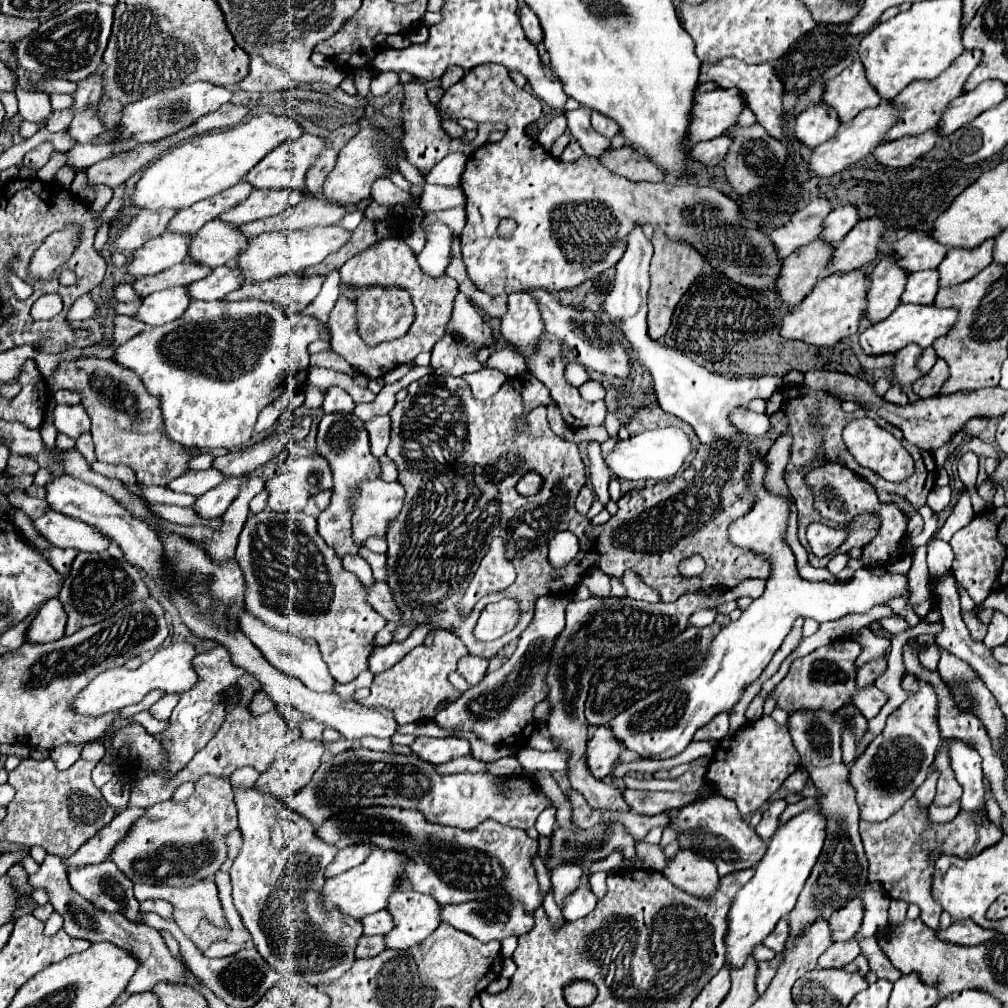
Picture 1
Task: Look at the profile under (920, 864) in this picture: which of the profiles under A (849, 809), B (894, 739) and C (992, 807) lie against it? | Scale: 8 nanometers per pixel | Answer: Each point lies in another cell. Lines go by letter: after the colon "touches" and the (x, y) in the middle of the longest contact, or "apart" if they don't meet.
A: touches (863, 849)
B: touches (890, 816)
C: touches (991, 819)

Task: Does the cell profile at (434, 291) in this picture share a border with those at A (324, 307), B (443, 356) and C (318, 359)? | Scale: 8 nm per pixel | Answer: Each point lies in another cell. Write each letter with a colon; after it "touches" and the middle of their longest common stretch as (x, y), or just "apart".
A: touches (329, 316)
B: touches (447, 323)
C: touches (345, 359)

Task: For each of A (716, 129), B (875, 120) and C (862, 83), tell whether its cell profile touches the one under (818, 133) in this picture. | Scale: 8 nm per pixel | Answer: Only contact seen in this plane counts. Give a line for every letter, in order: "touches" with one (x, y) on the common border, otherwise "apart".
A: apart
B: touches (828, 138)
C: touches (833, 110)

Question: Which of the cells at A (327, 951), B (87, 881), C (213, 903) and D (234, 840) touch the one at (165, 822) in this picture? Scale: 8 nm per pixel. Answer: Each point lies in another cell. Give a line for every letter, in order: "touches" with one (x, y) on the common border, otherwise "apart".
A: touches (236, 810)
B: touches (121, 871)
C: touches (161, 884)
D: touches (225, 843)

